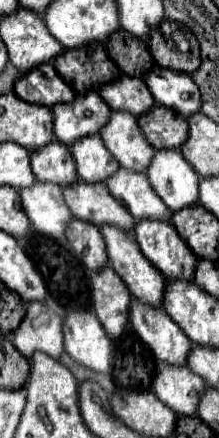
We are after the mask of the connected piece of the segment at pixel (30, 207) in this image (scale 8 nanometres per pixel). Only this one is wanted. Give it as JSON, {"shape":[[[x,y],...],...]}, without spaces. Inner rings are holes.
{"shape":[[[35,181],[31,189],[23,189],[19,195],[33,229],[47,239],[63,241],[65,229],[73,219],[63,201],[63,189],[59,189],[59,185],[39,185],[39,181]]]}

